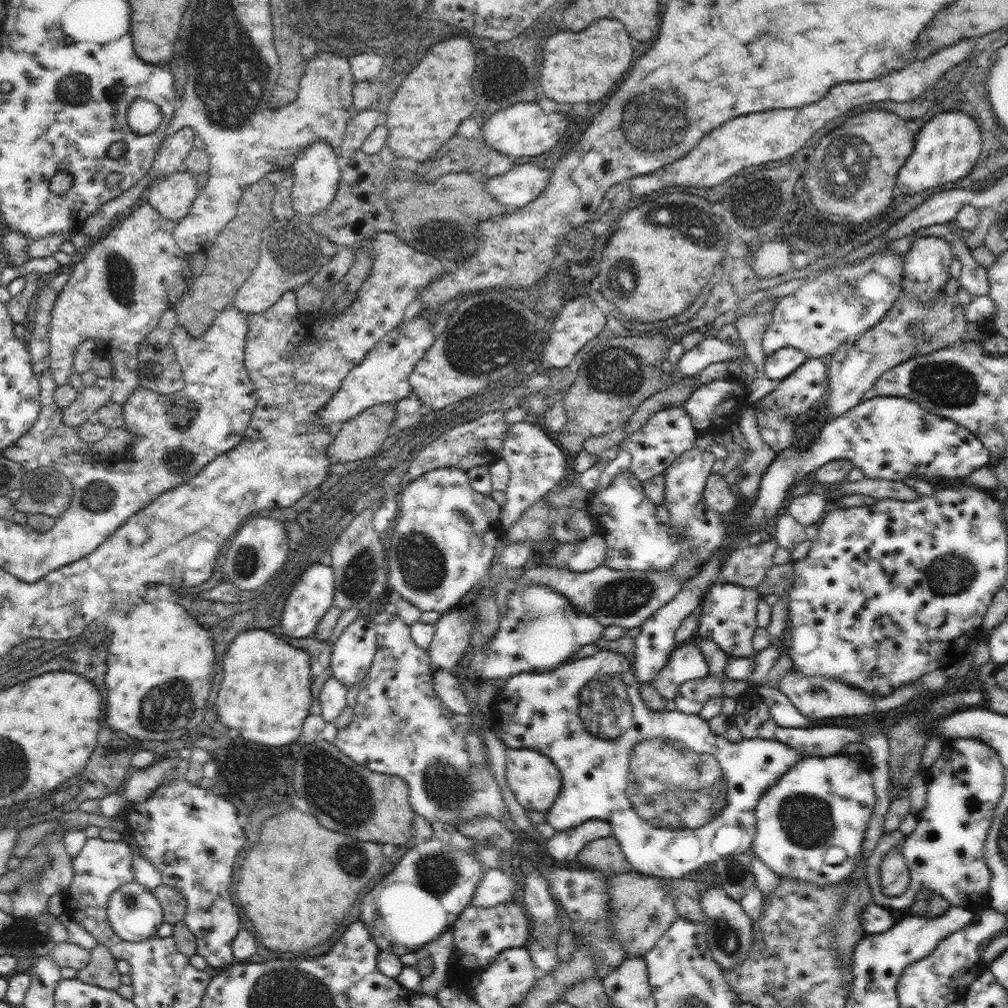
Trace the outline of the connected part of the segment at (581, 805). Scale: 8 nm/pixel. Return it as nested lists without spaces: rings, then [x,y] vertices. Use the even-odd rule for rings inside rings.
[[[602,648],[594,655],[581,659],[571,660],[572,664],[564,664],[548,674],[516,674],[506,681],[506,686],[498,690],[491,709],[488,726],[496,736],[506,744],[507,748],[515,750],[530,749],[540,752],[558,767],[561,774],[562,788],[556,797],[550,811],[546,812],[546,822],[557,831],[579,826],[591,819],[602,820],[612,827],[613,834],[618,840],[622,854],[636,871],[646,875],[658,876],[664,879],[682,879],[687,872],[692,872],[708,864],[718,862],[728,855],[747,853],[753,845],[756,836],[755,808],[763,794],[773,784],[776,784],[791,766],[806,757],[802,752],[792,750],[786,744],[776,740],[762,738],[743,739],[741,742],[729,742],[724,735],[717,736],[710,729],[709,722],[696,714],[685,714],[677,709],[656,712],[648,709],[640,695],[640,682],[636,681],[631,656],[621,652],[612,652]]]

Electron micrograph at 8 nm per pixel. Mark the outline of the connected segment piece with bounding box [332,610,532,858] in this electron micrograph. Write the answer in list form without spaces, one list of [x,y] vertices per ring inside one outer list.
[[[388,610],[378,614],[371,613],[371,617],[371,621],[376,625],[377,630],[377,649],[375,652],[375,657],[373,658],[373,663],[368,671],[368,675],[362,681],[360,681],[360,694],[358,694],[356,707],[353,708],[354,717],[347,727],[337,730],[337,737],[332,744],[342,751],[344,755],[350,757],[350,759],[357,762],[360,766],[369,768],[369,770],[372,772],[401,776],[401,778],[407,783],[407,787],[410,792],[410,804],[412,804],[414,812],[424,817],[424,819],[431,824],[434,824],[434,821],[442,821],[442,823],[446,823],[446,825],[455,827],[456,823],[460,823],[460,821],[464,821],[464,823],[466,823],[466,821],[472,821],[474,817],[480,817],[480,815],[490,815],[490,817],[494,817],[494,819],[496,819],[500,825],[506,827],[509,832],[513,832],[511,840],[512,845],[516,848],[515,852],[519,852],[520,855],[525,856],[526,858],[527,855],[532,853],[532,846],[528,842],[524,842],[524,840],[521,843],[518,842],[519,838],[521,838],[523,835],[523,830],[518,828],[518,826],[512,822],[512,818],[510,818],[509,814],[509,808],[506,807],[505,800],[502,797],[502,791],[500,791],[500,787],[498,787],[496,779],[494,779],[490,764],[487,763],[487,766],[482,774],[474,772],[472,768],[470,754],[468,754],[468,750],[466,750],[466,740],[464,740],[466,739],[468,731],[472,728],[472,716],[456,714],[442,704],[442,700],[438,698],[436,692],[434,691],[434,674],[436,667],[434,666],[427,649],[418,646],[414,642],[411,635],[410,626],[408,626],[397,614],[392,614]]]

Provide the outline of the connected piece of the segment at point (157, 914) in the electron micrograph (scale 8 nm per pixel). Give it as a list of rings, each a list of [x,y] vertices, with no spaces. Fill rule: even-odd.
[[[135,880],[111,894],[107,915],[120,938],[136,942],[147,942],[156,936],[164,921],[163,908],[155,893]]]

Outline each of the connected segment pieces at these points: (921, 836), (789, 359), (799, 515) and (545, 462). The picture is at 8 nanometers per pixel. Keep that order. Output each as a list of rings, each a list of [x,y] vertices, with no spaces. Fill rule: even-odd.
[[[968,737],[947,740],[942,754],[927,769],[926,805],[917,815],[918,825],[914,832],[908,836],[902,834],[899,829],[889,833],[884,832],[877,842],[876,848],[871,850],[866,859],[864,877],[872,891],[872,900],[878,906],[889,910],[902,910],[913,903],[919,890],[928,888],[948,900],[952,907],[962,907],[973,913],[978,913],[991,904],[989,893],[991,872],[983,854],[984,843],[989,828],[992,826],[992,820],[994,820],[996,805],[1004,792],[1003,764],[994,748],[979,739]],[[892,849],[897,849],[904,855],[910,873],[910,882],[901,896],[889,897],[880,893],[879,877],[882,859]]]
[[[780,348],[765,358],[764,374],[777,383],[791,375],[806,361],[807,357],[796,348]]]
[[[811,492],[805,496],[795,496],[791,499],[785,511],[805,527],[810,524],[819,525],[829,509],[824,494]]]
[[[527,421],[510,425],[505,434],[501,459],[509,466],[509,483],[506,493],[506,504],[501,506],[500,522],[507,531],[533,504],[543,501],[543,497],[556,484],[563,484],[564,470],[566,470],[566,455],[562,453],[556,443],[552,441],[548,431],[540,425]]]

